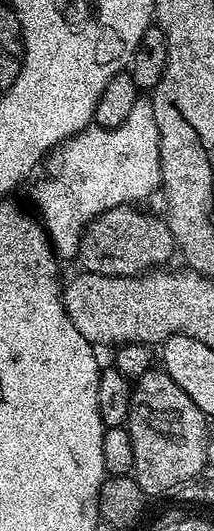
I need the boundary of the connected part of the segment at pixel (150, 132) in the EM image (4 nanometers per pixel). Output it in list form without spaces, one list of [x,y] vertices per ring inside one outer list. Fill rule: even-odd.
[[[141,97],[133,105],[129,117],[125,117],[125,125],[105,129],[90,126],[74,135],[62,144],[63,156],[59,159],[59,172],[43,179],[35,187],[35,207],[37,218],[43,225],[51,246],[55,248],[60,260],[74,260],[79,254],[79,245],[83,230],[101,213],[114,207],[125,207],[138,204],[138,199],[150,200],[154,191],[161,187],[161,161],[159,160],[159,130],[157,117],[153,117],[153,105],[150,98]]]

